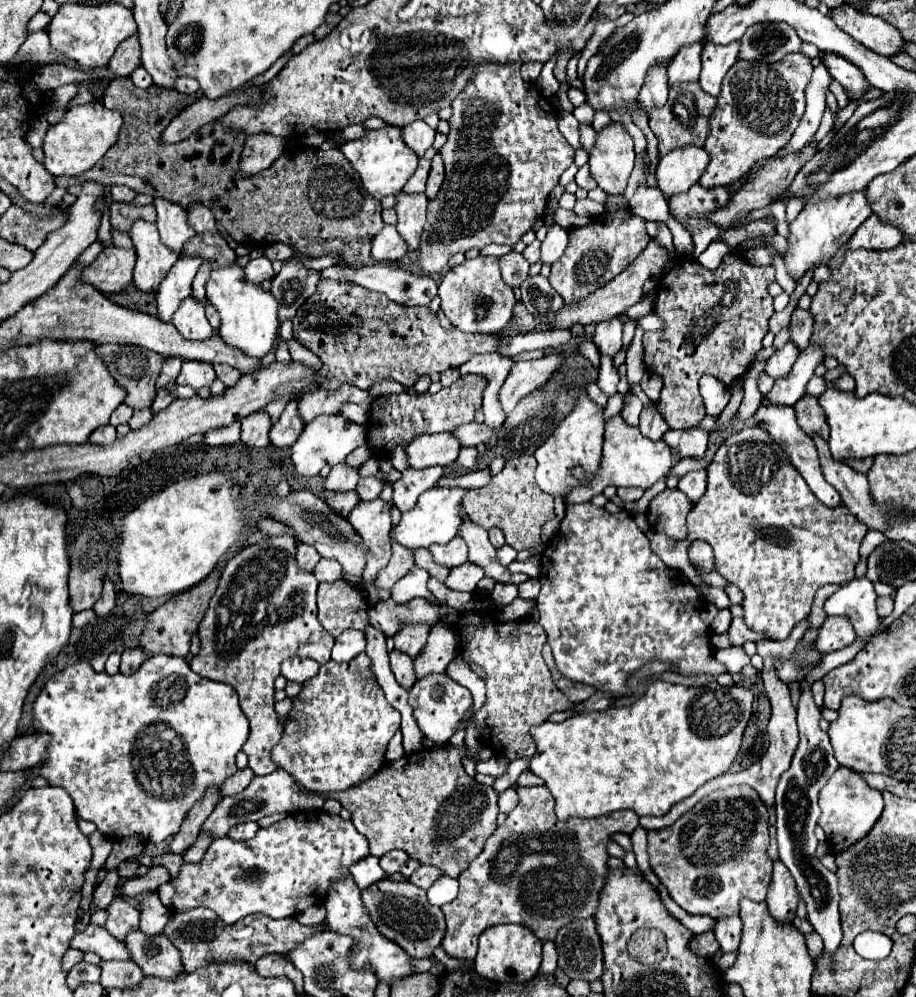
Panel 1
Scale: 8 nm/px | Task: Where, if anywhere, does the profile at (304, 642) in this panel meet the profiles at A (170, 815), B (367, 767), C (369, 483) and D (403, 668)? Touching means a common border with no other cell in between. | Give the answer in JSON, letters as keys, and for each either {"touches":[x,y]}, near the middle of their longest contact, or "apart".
{"A":{"touches":[237,694]},"B":{"touches":[275,745]},"C":"apart","D":"apart"}

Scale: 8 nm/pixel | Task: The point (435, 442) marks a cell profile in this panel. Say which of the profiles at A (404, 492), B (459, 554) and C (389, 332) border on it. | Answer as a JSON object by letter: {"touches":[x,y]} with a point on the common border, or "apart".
{"A":{"touches":[427,467]},"B":"apart","C":"apart"}

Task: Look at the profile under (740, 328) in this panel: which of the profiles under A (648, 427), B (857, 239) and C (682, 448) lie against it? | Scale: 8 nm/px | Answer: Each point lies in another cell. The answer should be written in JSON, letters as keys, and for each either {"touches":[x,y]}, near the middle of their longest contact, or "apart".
{"A":{"touches":[662,416]},"B":"apart","C":{"touches":[684,428]}}

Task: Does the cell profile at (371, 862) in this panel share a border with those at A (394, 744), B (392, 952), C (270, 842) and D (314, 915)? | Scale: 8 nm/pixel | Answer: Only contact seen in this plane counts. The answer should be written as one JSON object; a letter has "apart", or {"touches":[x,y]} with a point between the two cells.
{"A":"apart","B":{"touches":[355,882]},"C":{"touches":[355,863]},"D":"apart"}

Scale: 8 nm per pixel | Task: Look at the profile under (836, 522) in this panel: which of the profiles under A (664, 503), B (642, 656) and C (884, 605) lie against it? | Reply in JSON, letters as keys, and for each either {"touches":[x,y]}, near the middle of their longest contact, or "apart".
{"A":{"touches":[673,539]},"B":{"touches":[666,564]},"C":"apart"}

